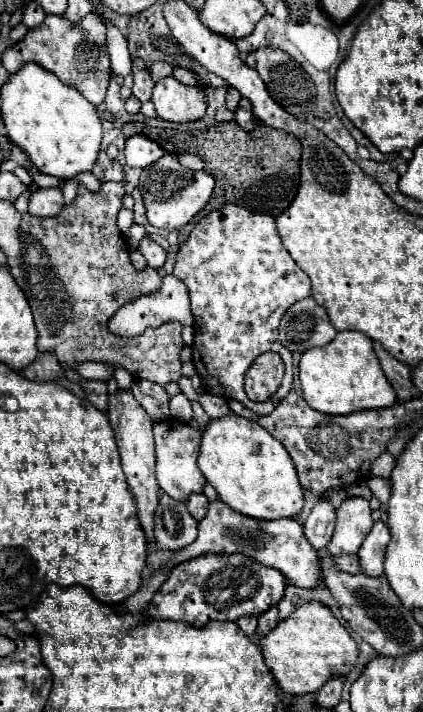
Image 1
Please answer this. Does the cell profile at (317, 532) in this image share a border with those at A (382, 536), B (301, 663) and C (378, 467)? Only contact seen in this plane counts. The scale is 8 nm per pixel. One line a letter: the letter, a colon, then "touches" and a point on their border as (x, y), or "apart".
A: apart
B: apart
C: apart

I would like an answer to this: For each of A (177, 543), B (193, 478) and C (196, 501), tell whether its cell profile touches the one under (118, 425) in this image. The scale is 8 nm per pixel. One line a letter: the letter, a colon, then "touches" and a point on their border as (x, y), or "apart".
A: touches (153, 519)
B: touches (155, 459)
C: apart

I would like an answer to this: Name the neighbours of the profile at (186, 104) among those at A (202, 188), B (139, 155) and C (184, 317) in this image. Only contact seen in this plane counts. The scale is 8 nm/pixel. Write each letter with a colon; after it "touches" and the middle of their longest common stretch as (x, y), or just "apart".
A: apart
B: apart
C: apart

